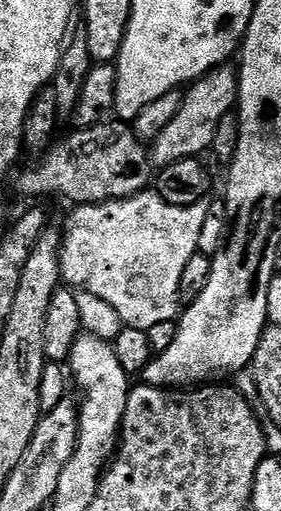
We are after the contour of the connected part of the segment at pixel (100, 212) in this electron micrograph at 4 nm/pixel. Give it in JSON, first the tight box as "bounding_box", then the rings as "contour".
{"bounding_box":[61,191,209,331],"contour":[[[142,191],[122,201],[98,201],[91,205],[77,205],[69,222],[63,225],[61,238],[61,275],[66,286],[90,293],[109,303],[118,312],[122,326],[148,331],[155,323],[177,321],[183,309],[179,279],[191,255],[199,247],[199,231],[207,220],[209,201],[191,207],[175,207],[167,203],[156,191]]]}

